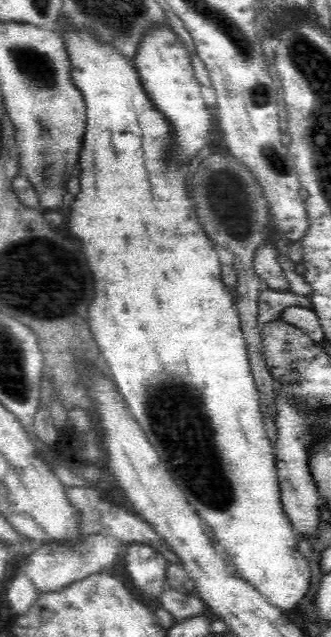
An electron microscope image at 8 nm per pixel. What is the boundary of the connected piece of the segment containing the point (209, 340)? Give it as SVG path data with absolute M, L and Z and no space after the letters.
M67 26L67 28L63 28L63 40L65 40L64 48L71 58L71 68L73 68L71 80L83 94L85 106L87 106L87 130L83 136L83 150L80 150L79 163L81 168L89 168L89 170L93 168L87 176L83 176L83 170L81 172L80 191L72 202L69 220L71 234L77 236L83 244L88 269L93 274L95 282L94 296L88 307L86 324L90 327L101 358L108 364L108 370L112 372L112 379L119 388L132 418L136 419L136 424L156 450L160 462L167 467L168 474L171 475L178 488L185 492L192 508L211 528L217 542L224 548L226 557L235 565L239 575L259 591L260 596L268 600L275 608L288 613L289 610L297 607L301 598L303 599L310 591L309 555L298 551L295 531L293 531L287 515L284 512L279 512L279 496L275 496L275 464L271 464L271 443L267 440L267 424L263 411L259 412L260 398L249 368L249 357L247 357L247 347L243 340L243 331L235 306L235 296L222 280L222 264L219 262L215 246L211 240L207 240L204 228L200 220L197 220L194 202L187 196L185 178L187 178L187 171L192 166L181 165L181 163L169 160L171 146L173 146L174 128L171 128L170 120L163 115L163 112L159 111L159 108L155 107L149 93L143 88L135 64L131 64L125 55L121 56L122 52L117 54L113 45L97 40L97 36L89 30L79 32L79 30L71 30Z

